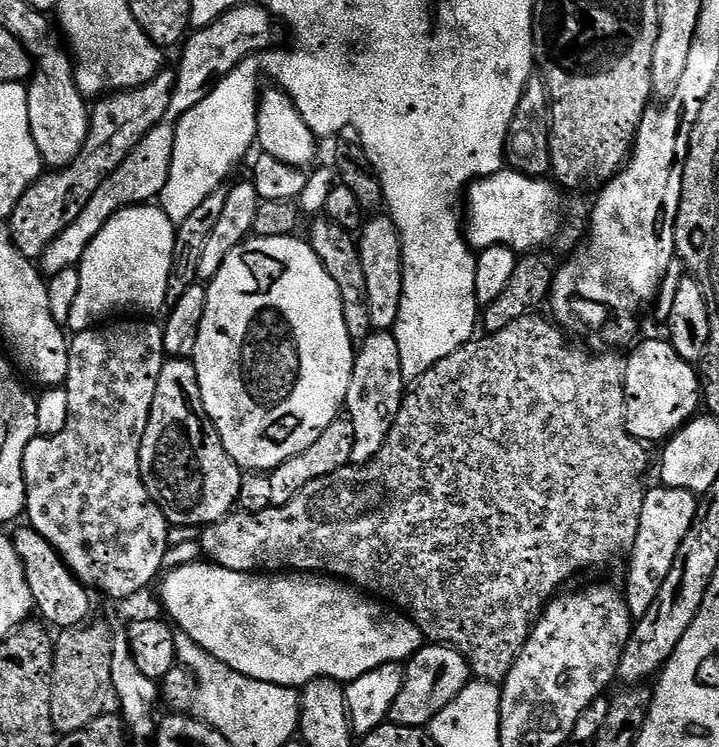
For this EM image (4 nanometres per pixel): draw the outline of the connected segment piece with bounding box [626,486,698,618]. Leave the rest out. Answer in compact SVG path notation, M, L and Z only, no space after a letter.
M657 486L649 487L644 494L640 521L638 522L638 534L636 541L630 545L632 561L628 564L628 588L626 587L626 599L628 609L633 617L639 618L650 609L666 576L674 565L675 556L678 554L679 546L691 523L694 522L695 510L698 496L686 489Z

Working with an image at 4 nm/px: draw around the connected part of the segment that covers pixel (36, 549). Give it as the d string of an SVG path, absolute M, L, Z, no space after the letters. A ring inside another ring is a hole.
M22 524L14 532L11 531L10 537L13 548L21 560L35 609L38 614L39 612L42 614L41 619L49 625L58 626L57 629L60 630L80 627L85 623L91 617L92 602L89 596L91 593L65 566L52 544L46 542L28 524Z

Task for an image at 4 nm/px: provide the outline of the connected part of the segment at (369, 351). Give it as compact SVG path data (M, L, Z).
M376 330L372 335L364 339L364 343L359 345L356 352L356 361L354 370L350 378L350 390L346 401L346 415L349 420L354 422L354 454L352 455L352 464L359 466L370 462L382 450L390 430L394 426L394 418L398 418L400 403L404 400L406 391L406 373L402 370L402 362L398 354L398 342L395 335L388 330Z

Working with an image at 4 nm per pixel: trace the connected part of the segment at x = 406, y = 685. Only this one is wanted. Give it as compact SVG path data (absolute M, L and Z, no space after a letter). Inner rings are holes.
M429 643L407 661L401 693L394 699L391 723L407 728L431 725L444 707L470 683L470 665L459 648Z

